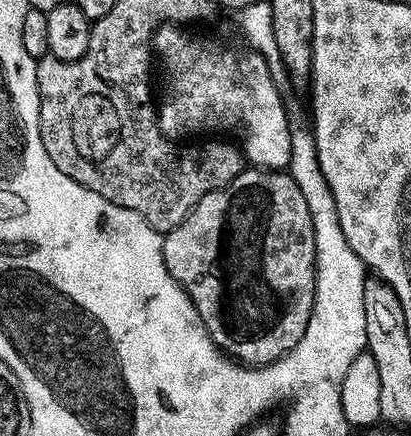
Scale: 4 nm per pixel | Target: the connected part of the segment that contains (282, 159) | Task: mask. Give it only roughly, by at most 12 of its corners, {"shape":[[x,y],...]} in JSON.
{"shape":[[183,25],[155,33],[159,130],[291,161],[269,65]]}

